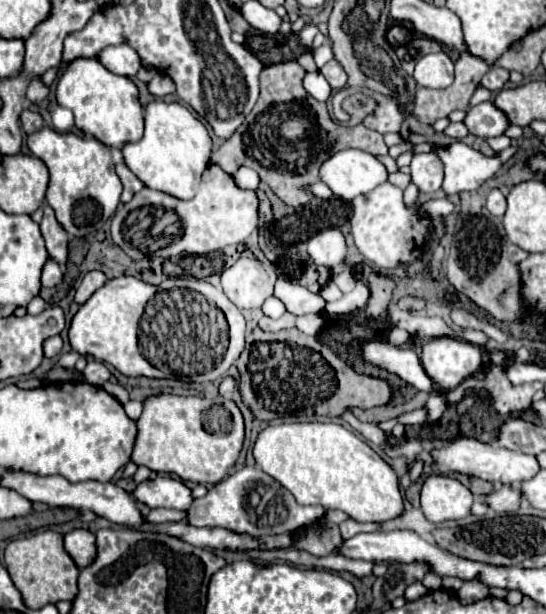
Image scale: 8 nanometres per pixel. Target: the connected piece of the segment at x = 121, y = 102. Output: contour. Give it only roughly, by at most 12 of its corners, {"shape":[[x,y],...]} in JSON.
{"shape":[[96,58],[56,86],[76,128],[110,148],[138,142],[138,88]]}

